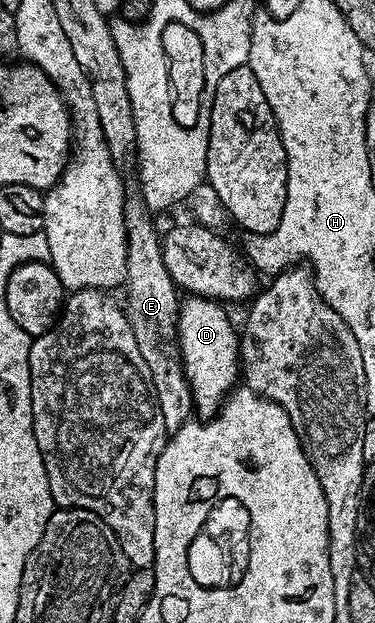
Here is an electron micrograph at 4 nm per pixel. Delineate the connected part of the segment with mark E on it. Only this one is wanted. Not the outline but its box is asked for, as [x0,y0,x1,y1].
[125,202,193,430]

